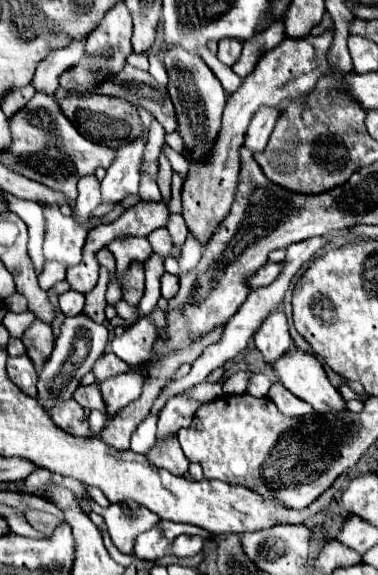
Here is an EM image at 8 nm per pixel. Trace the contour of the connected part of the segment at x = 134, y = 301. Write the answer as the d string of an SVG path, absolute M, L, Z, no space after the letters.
M131 262L127 272L123 276L117 276L117 282L121 284L123 290L123 300L129 306L137 306L139 300L143 298L145 292L145 270L143 270L143 262Z

